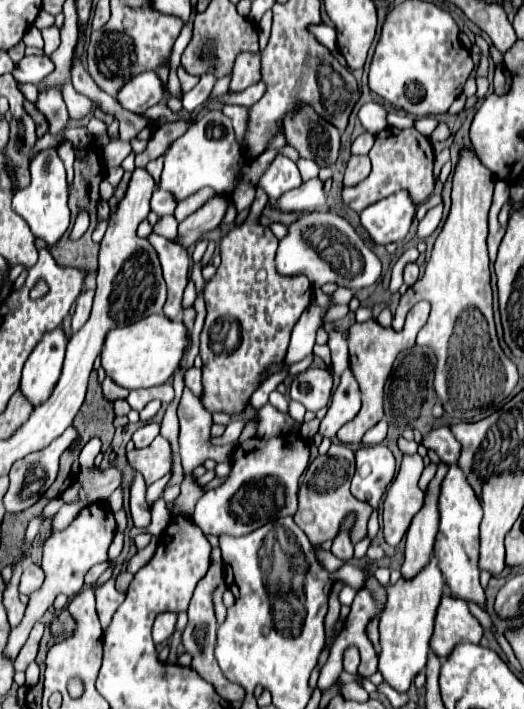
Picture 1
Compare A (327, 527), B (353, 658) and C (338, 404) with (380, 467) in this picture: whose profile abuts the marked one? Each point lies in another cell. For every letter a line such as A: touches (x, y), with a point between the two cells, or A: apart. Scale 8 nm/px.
A: touches (350, 486)
B: apart
C: apart

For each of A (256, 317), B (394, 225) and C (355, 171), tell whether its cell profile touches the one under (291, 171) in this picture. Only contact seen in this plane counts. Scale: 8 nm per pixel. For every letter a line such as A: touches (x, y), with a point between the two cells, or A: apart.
A: touches (264, 190)
B: apart
C: apart

